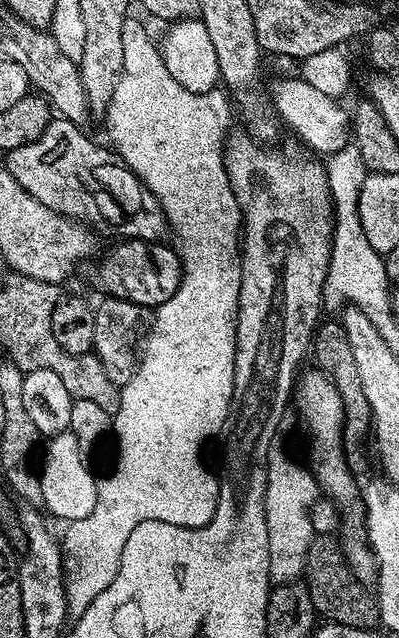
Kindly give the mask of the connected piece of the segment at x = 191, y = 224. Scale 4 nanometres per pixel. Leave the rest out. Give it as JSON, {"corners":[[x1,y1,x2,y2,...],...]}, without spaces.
{"corners":[[127,17,124,21,124,65,122,72,118,75,118,84,112,93,112,101,106,107,104,122,110,130,109,146,118,154,124,162,130,166,130,172,143,183,149,191,154,194,158,204,162,206,162,212,166,215,166,221,172,235,178,238,176,250,178,258,182,261,182,280,172,293,168,301,164,301,153,312,154,324,150,327,150,336,145,336,144,346,140,351,140,362,138,364,138,374,134,375,121,388,118,397,118,409,113,412,112,438,118,442,118,460,114,463,114,472,107,479,99,478,98,488,96,489,96,507,89,513,88,517,82,520,71,522,66,527,66,536,60,539,61,546,64,548,64,594,66,596,66,610,71,616,77,617,112,585,112,577,120,569,120,557,124,553,124,545,136,529,144,521,164,521,172,529,193,529,203,527,214,515,214,510,218,504,219,480,214,479,210,471,202,464,202,459,198,454,202,451,202,446,206,441,225,433,233,433,238,427,238,408,234,403,238,403,238,383,234,379,234,349,238,346,236,333,238,332,238,302,240,301,240,285,242,284,242,256,240,254,240,232,242,226,242,210,236,201,236,193,232,193,230,178,226,172,226,157,224,154,224,143,221,139,227,138,226,130,230,127,230,103,231,100,225,94,191,94,184,85,180,85,173,79,171,73,165,67,159,48,156,43,150,40,150,35,146,32,146,27,140,20,134,17]]}

